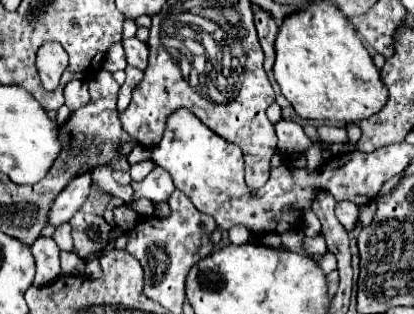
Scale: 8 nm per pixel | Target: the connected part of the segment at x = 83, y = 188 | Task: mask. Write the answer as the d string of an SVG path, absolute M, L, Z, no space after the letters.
M83 173L79 177L75 177L65 189L63 193L59 193L59 197L55 199L51 213L49 213L49 223L51 225L61 225L65 221L69 221L79 207L85 203L87 195L91 189L91 175Z

